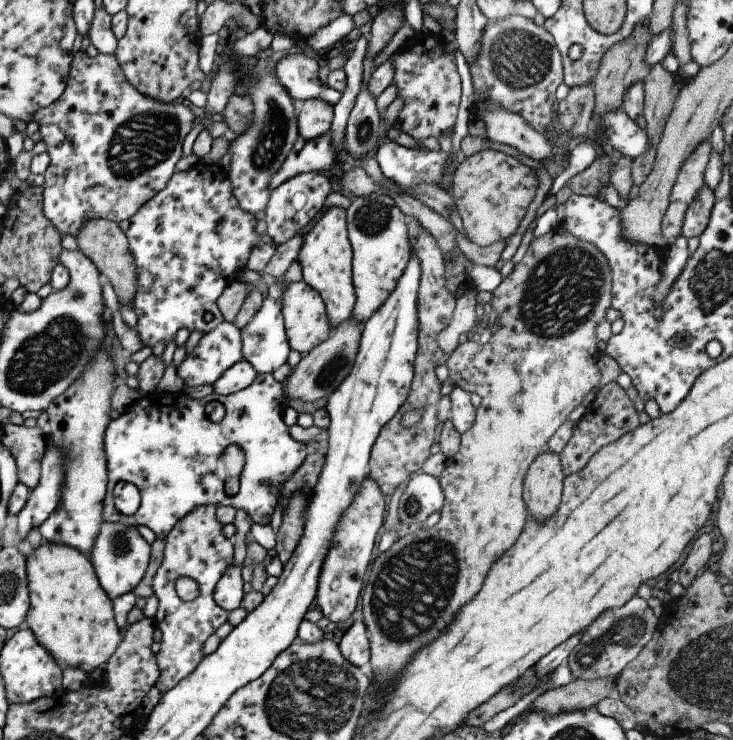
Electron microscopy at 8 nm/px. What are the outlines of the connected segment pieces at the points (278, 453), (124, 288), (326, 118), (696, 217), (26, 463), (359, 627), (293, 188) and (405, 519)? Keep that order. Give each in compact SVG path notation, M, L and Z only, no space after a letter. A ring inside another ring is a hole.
M256 374L255 380L250 382L249 386L227 396L217 396L214 393L199 400L190 398L184 392L159 394L155 391L142 395L105 426L103 450L106 456L106 493L102 500L102 520L119 522L125 527L143 524L161 543L183 514L207 504L217 507L233 506L236 510L245 510L253 523L263 526L263 522L269 522L278 502L279 486L301 466L301 462L309 453L304 443L297 442L289 436L288 426L281 420L284 407L283 389L271 374ZM213 400L221 401L224 409L224 415L219 422L212 422L205 414L205 405ZM227 446L237 446L245 454L245 464L239 474L239 482L233 489L224 478L224 466L219 460L221 452ZM117 482L129 482L138 490L140 504L132 515L122 515L113 504L112 488Z
M103 219L87 220L79 228L75 240L78 250L95 265L102 279L110 282L117 298L117 304L119 304L119 310L125 305L132 308L133 294L137 288L135 286L135 276L137 276L135 274L135 262L133 262L133 256L129 252L125 233L121 232L117 223Z
M303 100L298 103L296 123L303 140L313 140L330 130L333 108L321 100Z
M703 185L683 215L680 235L686 239L699 236L707 226L713 203L713 192Z
M6 424L2 427L1 444L9 450L10 455L15 461L15 468L18 482L26 486L28 489L35 488L39 482L41 456L45 452L47 435L37 425L33 427L25 427L24 424L14 425Z
M355 621L343 632L337 644L341 656L355 668L365 669L369 662L370 650L366 632L363 622Z
M306 172L285 180L268 196L264 208L265 233L276 246L295 236L321 210L327 194L331 191L331 175L320 172Z
M423 472L413 474L402 492L397 518L402 524L421 523L443 506L443 492L438 478Z

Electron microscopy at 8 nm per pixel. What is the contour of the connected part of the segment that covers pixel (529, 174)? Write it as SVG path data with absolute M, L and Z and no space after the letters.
M485 149L459 159L452 176L450 195L462 220L465 238L479 246L507 240L535 196L535 171L503 152Z

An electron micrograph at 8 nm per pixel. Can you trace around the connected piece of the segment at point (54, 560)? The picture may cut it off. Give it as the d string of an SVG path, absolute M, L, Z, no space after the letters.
M41 541L39 546L25 556L25 574L28 590L29 610L25 615L24 626L31 630L35 640L45 648L59 668L79 668L90 674L99 664L115 652L122 635L113 620L112 600L107 598L99 586L93 566L83 553L63 544Z

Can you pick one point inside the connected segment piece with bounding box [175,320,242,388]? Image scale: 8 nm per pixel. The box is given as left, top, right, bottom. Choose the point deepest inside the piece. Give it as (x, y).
(220, 348)

